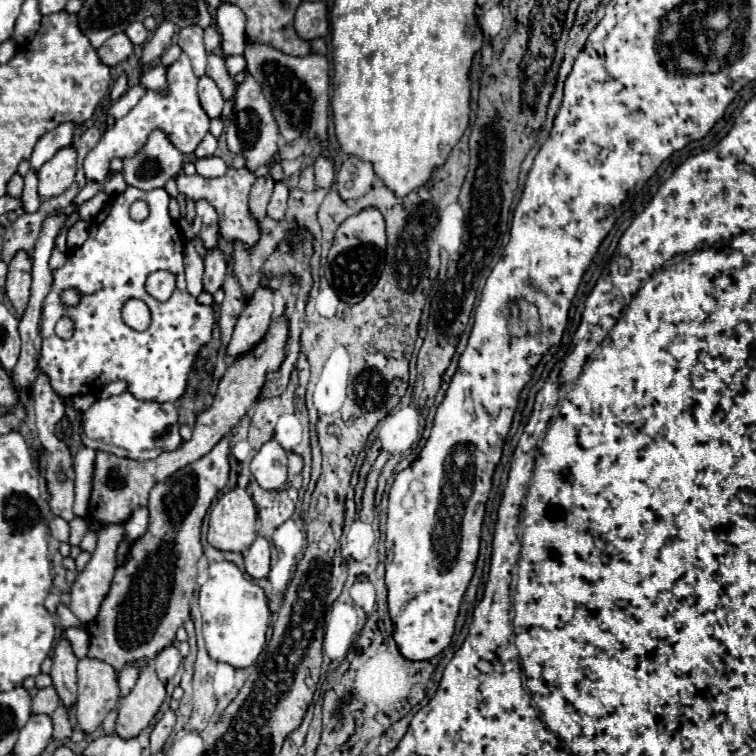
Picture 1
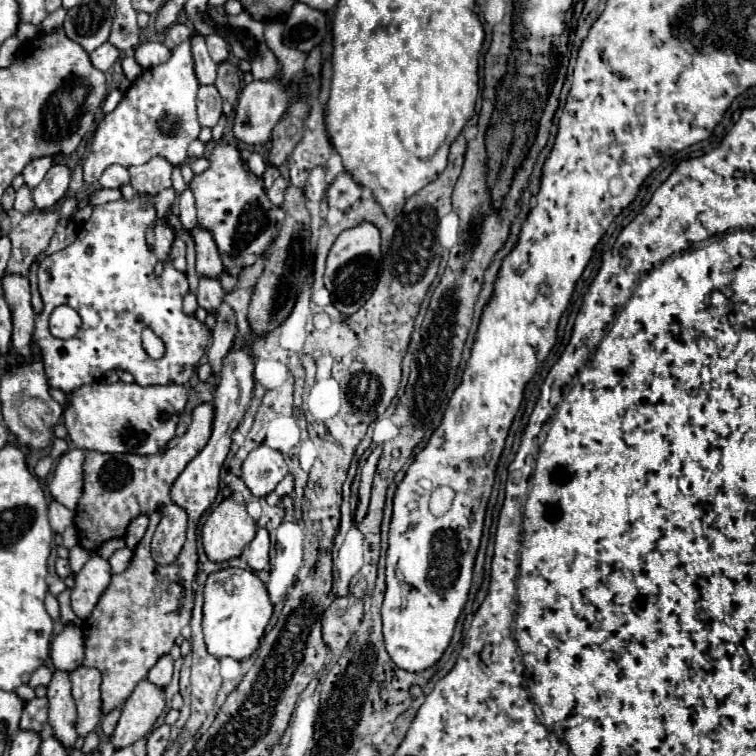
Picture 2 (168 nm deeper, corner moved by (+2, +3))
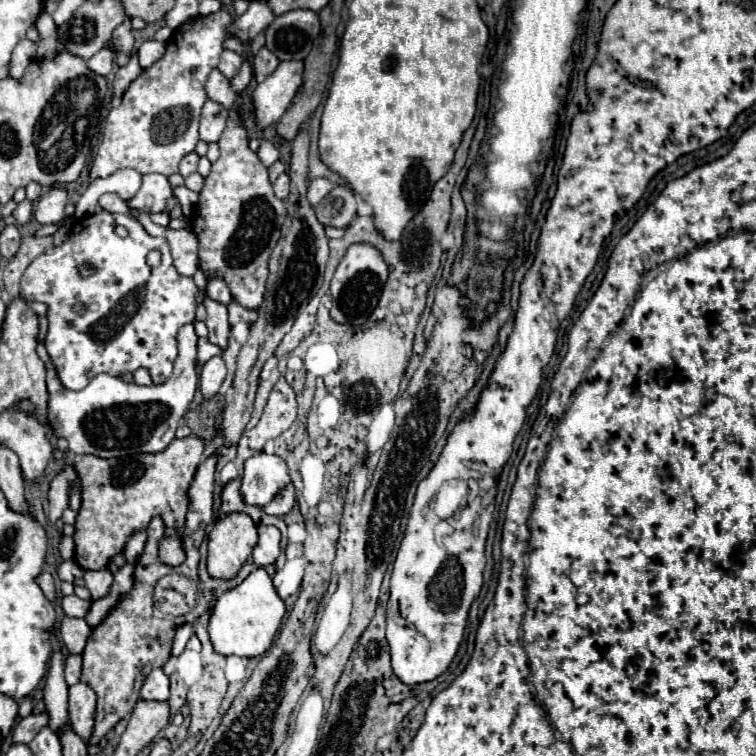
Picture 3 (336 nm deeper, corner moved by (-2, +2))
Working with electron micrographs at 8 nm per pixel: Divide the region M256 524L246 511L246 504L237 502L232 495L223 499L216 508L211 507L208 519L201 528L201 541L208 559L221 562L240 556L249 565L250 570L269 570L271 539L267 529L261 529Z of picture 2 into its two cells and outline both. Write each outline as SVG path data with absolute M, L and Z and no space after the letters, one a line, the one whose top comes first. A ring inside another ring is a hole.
M232 495L223 499L216 508L211 507L208 519L201 528L201 541L208 559L221 562L240 556L246 545L254 539L259 529L256 524L256 521L246 511L246 504L237 502Z
M259 528L252 542L242 550L240 557L249 565L250 570L269 570L270 541L267 529Z

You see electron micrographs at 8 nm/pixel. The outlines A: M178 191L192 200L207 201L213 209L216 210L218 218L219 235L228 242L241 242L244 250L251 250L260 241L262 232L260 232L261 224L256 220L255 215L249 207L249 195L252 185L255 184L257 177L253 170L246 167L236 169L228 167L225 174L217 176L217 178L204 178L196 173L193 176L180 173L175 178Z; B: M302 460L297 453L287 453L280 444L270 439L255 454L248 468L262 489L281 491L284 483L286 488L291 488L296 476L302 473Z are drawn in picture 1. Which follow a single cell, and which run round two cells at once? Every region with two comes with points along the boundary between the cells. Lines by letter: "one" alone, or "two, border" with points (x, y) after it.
A: one
B: two, border (287, 453), (287, 468), (285, 483)

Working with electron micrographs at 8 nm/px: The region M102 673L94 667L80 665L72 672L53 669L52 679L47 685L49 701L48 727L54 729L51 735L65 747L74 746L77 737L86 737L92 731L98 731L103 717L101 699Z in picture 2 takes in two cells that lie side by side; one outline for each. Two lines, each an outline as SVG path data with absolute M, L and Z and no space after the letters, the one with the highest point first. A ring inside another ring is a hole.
M80 665L69 672L72 698L77 707L75 728L79 737L98 731L103 717L101 684L102 673L94 667Z
M53 669L52 679L47 685L47 698L49 701L48 727L54 729L51 735L63 743L65 747L74 746L76 738L75 723L77 720L77 707L72 698L72 683L68 671Z

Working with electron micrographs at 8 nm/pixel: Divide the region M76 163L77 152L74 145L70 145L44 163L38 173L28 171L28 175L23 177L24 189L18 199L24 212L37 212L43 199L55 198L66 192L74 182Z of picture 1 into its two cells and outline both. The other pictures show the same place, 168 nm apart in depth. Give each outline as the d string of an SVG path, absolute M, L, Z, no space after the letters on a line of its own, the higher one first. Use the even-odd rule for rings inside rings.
M74 145L60 150L51 161L44 163L37 173L40 199L55 198L66 192L74 182L76 163L77 152Z
M28 171L28 175L23 177L24 179L24 189L20 199L18 199L21 208L24 208L25 213L37 212L40 208L40 203L43 199L40 199L38 195L38 178L37 173L33 171Z

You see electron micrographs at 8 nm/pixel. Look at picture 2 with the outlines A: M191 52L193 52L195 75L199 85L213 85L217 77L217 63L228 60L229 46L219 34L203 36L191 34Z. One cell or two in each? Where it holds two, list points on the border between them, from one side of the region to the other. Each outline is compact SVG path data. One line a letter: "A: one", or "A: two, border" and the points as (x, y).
A: two, border (205, 36), (204, 42), (207, 52), (216, 64)

